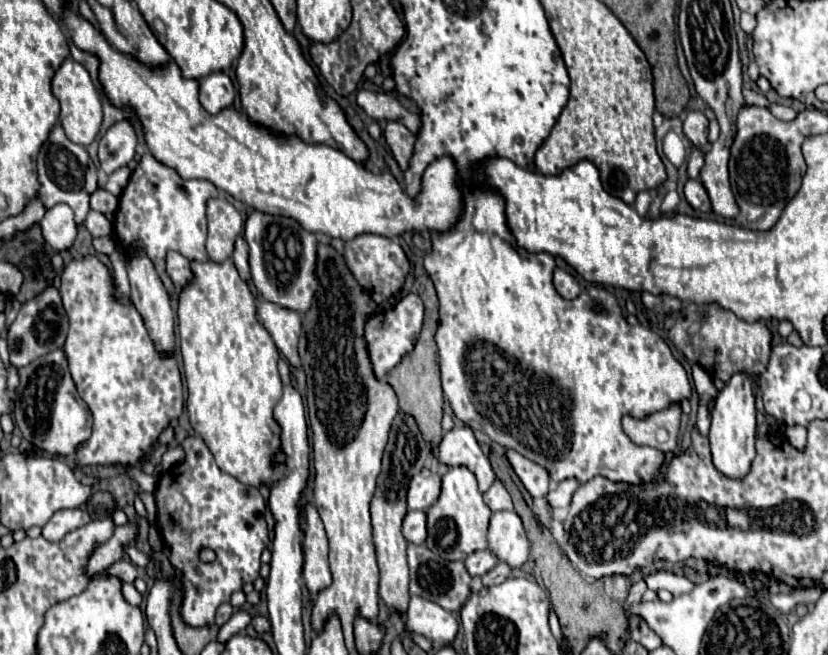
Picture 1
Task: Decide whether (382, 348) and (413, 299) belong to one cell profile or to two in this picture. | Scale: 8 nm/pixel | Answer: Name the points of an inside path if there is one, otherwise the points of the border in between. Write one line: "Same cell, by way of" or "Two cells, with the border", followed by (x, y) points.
Same cell, by way of (399, 336), (401, 308)

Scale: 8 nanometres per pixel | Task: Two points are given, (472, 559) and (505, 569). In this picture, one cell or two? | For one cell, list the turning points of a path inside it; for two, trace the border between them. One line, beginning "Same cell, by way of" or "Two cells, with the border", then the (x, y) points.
Two cells, with the border (482, 577), (485, 574), (487, 574), (489, 570), (492, 570), (498, 564), (498, 561)

